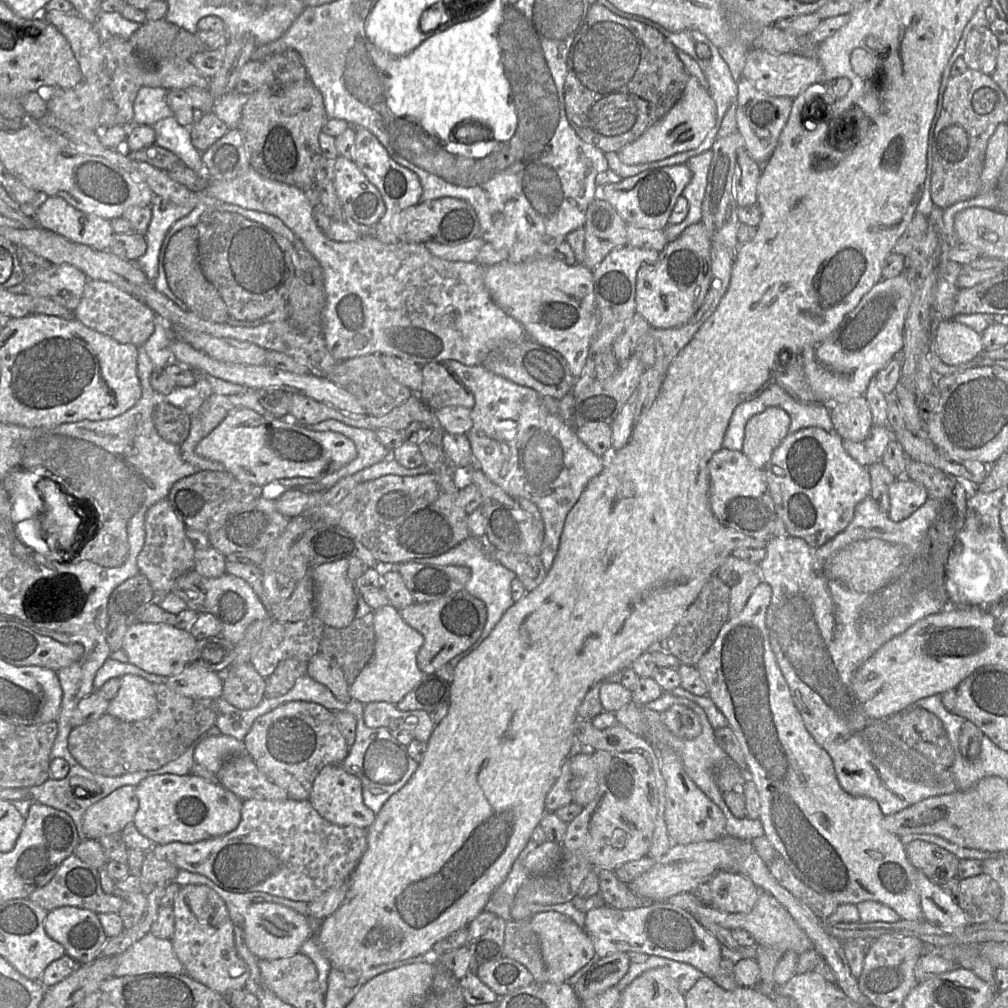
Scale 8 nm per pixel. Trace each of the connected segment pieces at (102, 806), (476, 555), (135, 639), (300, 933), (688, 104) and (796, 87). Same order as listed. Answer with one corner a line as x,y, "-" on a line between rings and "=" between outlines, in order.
135,786
119,787
84,813
83,831
87,839
98,840
100,837
120,833
133,821
138,809
=
470,535
467,539
446,553
431,558
411,560
419,564
467,567
470,570
470,579
467,581
464,589
466,589
471,595
482,600
486,605
487,619
480,637
468,649
455,656
448,663
449,665
457,661
459,663
467,653
469,654
474,651
488,637
505,611
514,603
511,596
511,582
516,578
516,574
486,554
483,540
484,538
477,538
=
134,622
127,627
122,650
126,653
130,664
148,673
169,677
180,673
188,665
196,641
188,630
180,630
175,626
=
263,901
252,903
246,910
244,942
258,959
278,959
295,955
312,935
309,918
287,906
=
690,76
680,99
659,121
651,125
635,141
626,145
618,157
626,165
636,165
663,160
677,153
697,148
705,139
716,121
716,106
709,93
695,76
=
751,48
746,55
742,77
763,93
793,99
808,86
822,82
822,73
822,66
816,56
772,54
763,49

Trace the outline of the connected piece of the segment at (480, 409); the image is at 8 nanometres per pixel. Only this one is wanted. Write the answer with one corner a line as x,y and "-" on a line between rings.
446,360
441,363
446,368
453,371
474,395
475,403
473,408
471,409
471,418
473,425
471,429
466,433
466,436
471,445
474,463
480,467
482,472
490,481
501,487
513,499
516,500
518,498
526,498
532,501
540,510
541,518
544,525
544,537
541,552
539,555
541,557
545,570
548,571
551,568
554,558
557,554
567,514
578,501
589,481
595,476
599,475
600,472
603,470
606,458
599,457
591,450
589,450
587,446
578,438
575,429
569,427
567,424
564,423
559,413
558,401
551,396
542,395
532,388
516,384
508,379
505,379
488,371
481,365
468,366
456,360

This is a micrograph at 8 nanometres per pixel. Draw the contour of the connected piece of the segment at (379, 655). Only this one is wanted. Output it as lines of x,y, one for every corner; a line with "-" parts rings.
390,604
373,611
375,648
371,660
349,685
349,694
362,704
387,702
396,704
410,692
422,679
423,674
417,666
417,653
423,645
423,636
410,627
400,612

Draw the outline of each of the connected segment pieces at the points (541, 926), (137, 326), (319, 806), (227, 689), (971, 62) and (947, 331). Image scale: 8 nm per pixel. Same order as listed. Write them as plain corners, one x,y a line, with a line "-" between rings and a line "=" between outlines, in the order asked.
546,911
534,914
529,921
540,940
542,958
547,973
546,983
566,982
594,957
595,950
591,938
568,916
555,911
=
88,279
74,317
85,326
105,334
119,343
139,348
152,335
156,315
146,305
110,282
=
339,764
327,765
320,770
308,800
323,819
335,825
367,829
375,820
373,811
364,804
360,779
347,773
=
250,664
230,666
223,675
222,697
234,707
248,710
264,698
265,678
=
974,27
961,55
968,68
991,75
996,66
999,41
988,27
=
940,320
935,334
935,352
945,364
967,363
984,350
982,334
952,320

